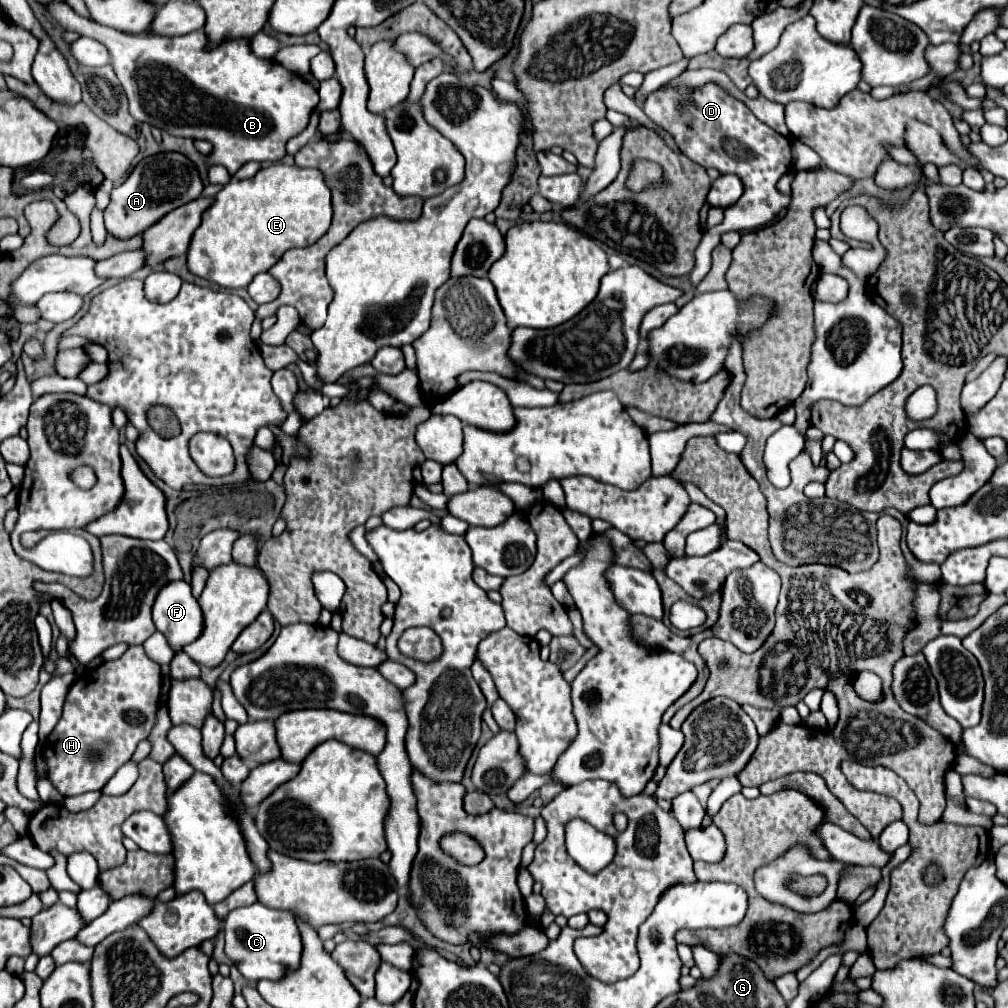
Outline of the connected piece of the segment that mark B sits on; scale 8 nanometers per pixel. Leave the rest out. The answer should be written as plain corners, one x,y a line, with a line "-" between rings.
49,1
45,9
63,29
91,37
109,49
113,71
121,81
125,95
129,97
129,113
133,119
149,123
151,127
167,131
169,135
209,141
213,145
213,151
205,157
205,163
209,167
223,165
231,177
247,161
279,161
285,155
287,139
299,135
307,127
309,117
319,103
317,91
309,83
305,83
301,75
289,73
273,59
253,57
249,39
233,39
229,43
221,43
211,51
203,51
207,39
201,29
173,39
155,37
149,33
129,37
125,33
117,33
115,29
99,25
93,19
77,15
65,1

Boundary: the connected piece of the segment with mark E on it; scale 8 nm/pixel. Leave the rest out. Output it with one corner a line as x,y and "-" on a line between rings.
283,163
269,165
261,169
251,179
231,179
217,195
213,205
203,213
201,225
193,233
187,251
187,269
207,281
213,281
227,289
247,287
253,277
261,271
269,271
281,255
295,247
309,247
319,237
323,237
331,223
331,193
325,185
319,169
301,169
297,165
289,167

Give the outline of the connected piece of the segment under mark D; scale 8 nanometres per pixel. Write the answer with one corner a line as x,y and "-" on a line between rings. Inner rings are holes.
717,85
705,87
681,87
681,89
657,89
643,103
643,111
651,117
659,127
667,129
679,149
701,167
715,167
719,173
735,173
741,177
745,185
745,193
739,203
725,209
725,219
721,225
708,228
703,233
695,251
695,269
689,273
689,281
693,287
701,283
701,279
709,273
712,265
711,254
721,242
725,231
751,231
761,225
767,225
771,219
779,215
781,209
789,205
789,199
777,191
777,181
791,169
791,153
789,139
781,137
777,131
769,129
737,99
729,97
-
683,105
685,111
679,109

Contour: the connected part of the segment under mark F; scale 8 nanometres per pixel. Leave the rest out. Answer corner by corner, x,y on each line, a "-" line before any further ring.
185,581
167,583
155,599
153,621
157,631
165,633
173,651
181,651
183,645
195,641
201,635
201,609
191,595
191,585

